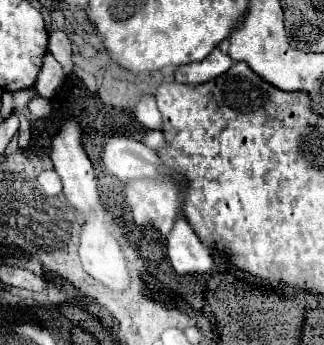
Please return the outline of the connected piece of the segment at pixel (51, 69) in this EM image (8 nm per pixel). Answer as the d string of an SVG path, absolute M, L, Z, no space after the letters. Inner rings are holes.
M46 53L44 65L38 73L38 81L34 85L38 95L52 99L56 95L56 91L62 87L62 83L64 83L64 71L62 71L60 63L52 57L52 53Z

